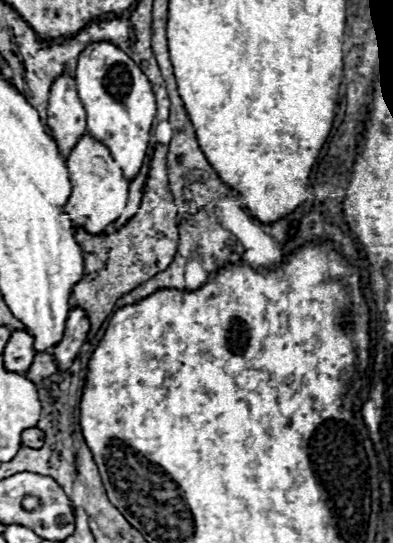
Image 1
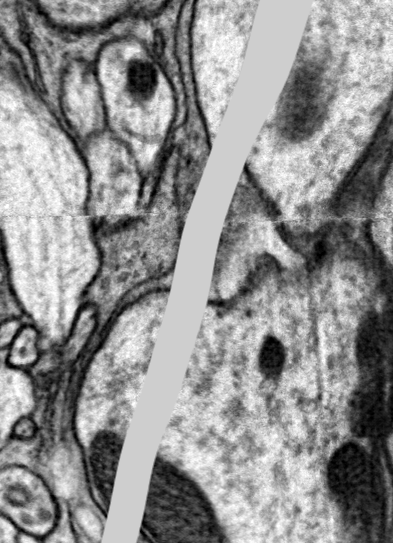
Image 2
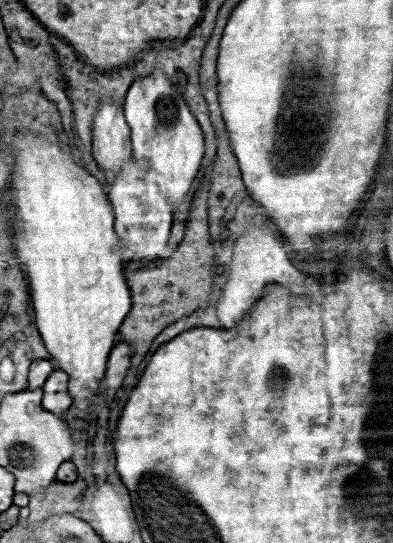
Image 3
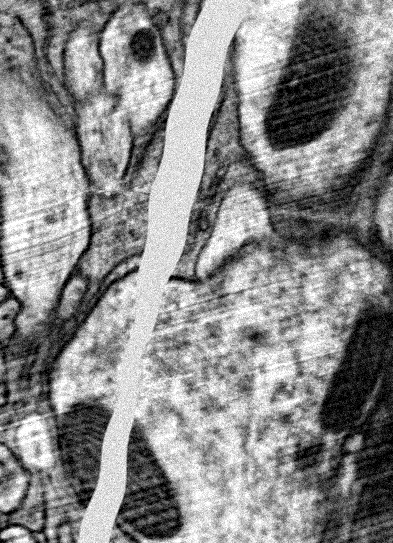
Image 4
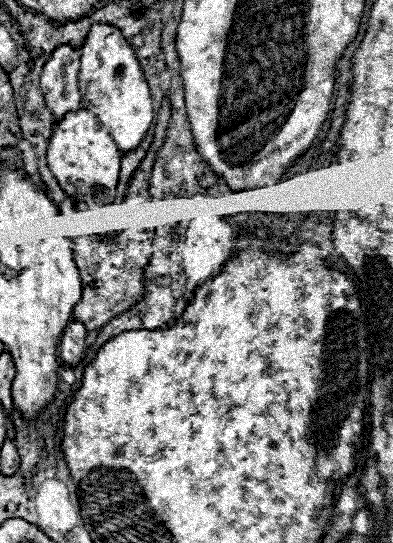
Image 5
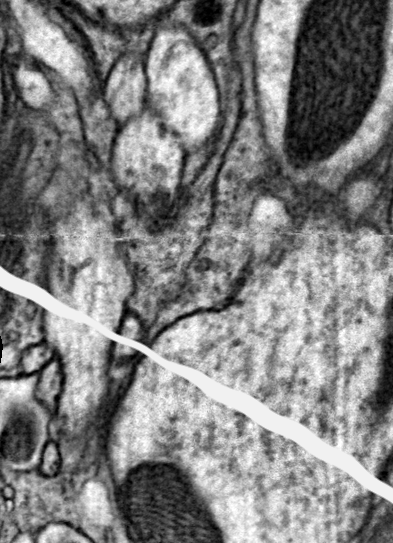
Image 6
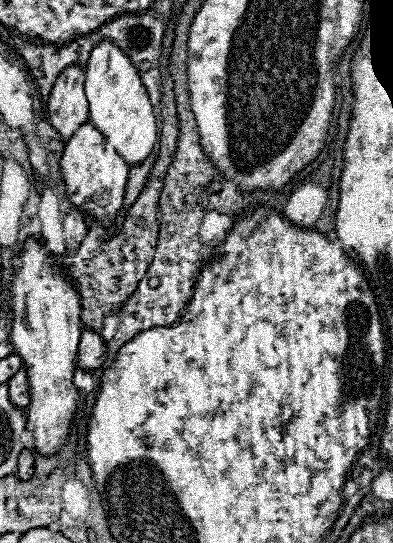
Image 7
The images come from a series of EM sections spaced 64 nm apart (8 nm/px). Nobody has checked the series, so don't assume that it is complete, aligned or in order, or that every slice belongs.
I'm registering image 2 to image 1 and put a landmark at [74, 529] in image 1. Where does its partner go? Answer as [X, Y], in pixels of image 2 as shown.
[55, 525]

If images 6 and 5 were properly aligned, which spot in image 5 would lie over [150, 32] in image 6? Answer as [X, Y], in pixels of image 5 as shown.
[85, 21]

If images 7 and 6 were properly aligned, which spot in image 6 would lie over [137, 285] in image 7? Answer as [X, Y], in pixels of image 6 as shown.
[184, 268]

